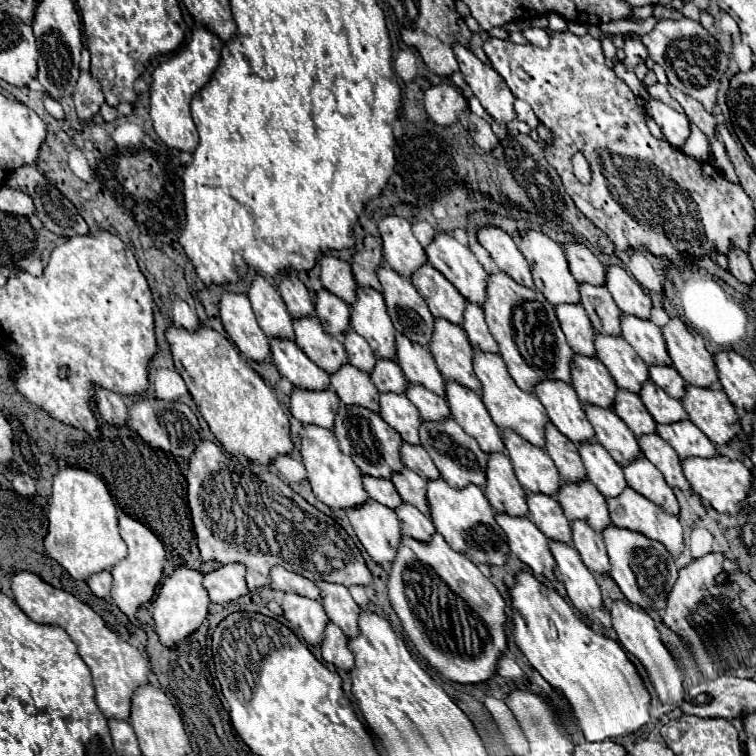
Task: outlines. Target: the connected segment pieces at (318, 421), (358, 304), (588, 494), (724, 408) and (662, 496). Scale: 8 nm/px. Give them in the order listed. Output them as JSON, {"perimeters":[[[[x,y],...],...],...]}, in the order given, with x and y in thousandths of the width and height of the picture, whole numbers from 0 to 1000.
{"perimeters":[[[[388,512],[382,522],[382,544],[398,560],[440,567],[440,552],[448,541],[448,525],[438,515],[409,517]]],[[[472,380],[472,398],[464,403],[464,433],[470,440],[483,446],[499,472],[522,475],[522,433],[512,417],[507,390],[488,380]]],[[[769,634],[761,639],[755,636],[745,639],[734,657],[753,689],[755,687],[776,689],[779,697],[787,702],[795,702],[798,697],[808,692],[800,657],[792,652],[792,647],[779,634]]],[[[906,509],[901,528],[911,557],[922,562],[946,589],[959,589],[978,570],[978,549],[954,512]]],[[[843,604],[824,615],[824,626],[835,647],[848,652],[858,663],[874,668],[880,676],[898,679],[898,668],[888,644],[880,639],[874,623],[856,604]]]]}

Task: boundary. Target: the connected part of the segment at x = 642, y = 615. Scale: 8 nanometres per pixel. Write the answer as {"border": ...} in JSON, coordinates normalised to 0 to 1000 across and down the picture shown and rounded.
{"border":[[[811,795],[811,800],[808,800],[808,821],[811,821],[811,832],[816,837],[819,851],[851,877],[851,882],[853,882],[853,888],[856,888],[856,893],[858,893],[874,930],[898,933],[903,927],[903,919],[906,919],[906,914],[903,914],[903,893],[901,893],[893,872],[888,869],[888,864],[874,851],[872,835],[866,832],[864,819],[851,806],[843,806],[843,803],[837,803],[837,800],[827,798],[827,795]]]}

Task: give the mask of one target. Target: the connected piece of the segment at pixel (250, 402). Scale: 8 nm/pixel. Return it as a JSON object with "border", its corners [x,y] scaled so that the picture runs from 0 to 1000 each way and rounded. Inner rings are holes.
{"border":[[[224,430],[218,435],[218,448],[226,459],[231,488],[242,499],[279,573],[300,599],[308,604],[321,602],[332,612],[353,615],[369,599],[382,599],[388,594],[382,581],[382,554],[374,546],[364,517],[337,488],[332,488],[300,446],[269,430],[255,438]]]}

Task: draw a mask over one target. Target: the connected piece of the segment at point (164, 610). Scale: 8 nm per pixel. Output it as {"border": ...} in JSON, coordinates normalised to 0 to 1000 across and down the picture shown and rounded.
{"border":[[[237,747],[224,766],[213,771],[213,779],[202,795],[202,819],[205,819],[205,835],[213,845],[216,853],[229,853],[237,845],[245,845],[250,837],[255,837],[274,816],[274,803],[276,803],[276,787],[274,779],[269,776],[269,758]]]}

